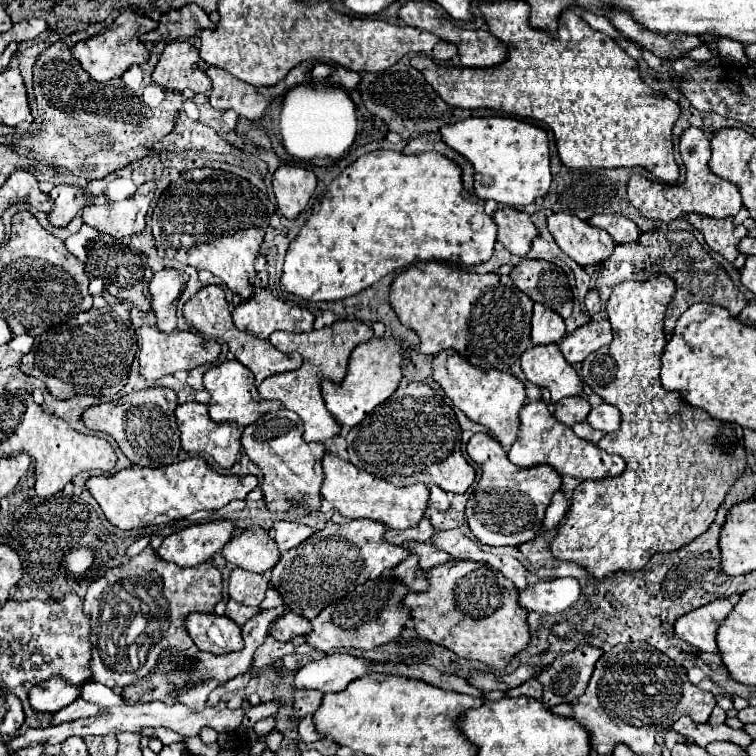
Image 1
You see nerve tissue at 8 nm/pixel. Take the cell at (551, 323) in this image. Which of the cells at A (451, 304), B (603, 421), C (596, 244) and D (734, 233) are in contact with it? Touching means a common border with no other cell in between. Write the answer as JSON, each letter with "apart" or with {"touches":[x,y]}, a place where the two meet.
{"A":{"touches":[530,324]},"B":"apart","C":"apart","D":"apart"}

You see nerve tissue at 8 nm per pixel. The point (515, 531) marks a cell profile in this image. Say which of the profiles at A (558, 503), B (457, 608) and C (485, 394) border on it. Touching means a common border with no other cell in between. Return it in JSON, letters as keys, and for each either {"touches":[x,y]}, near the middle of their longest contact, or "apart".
{"A":{"touches":[547,507]},"B":"apart","C":{"touches":[498,442]}}

